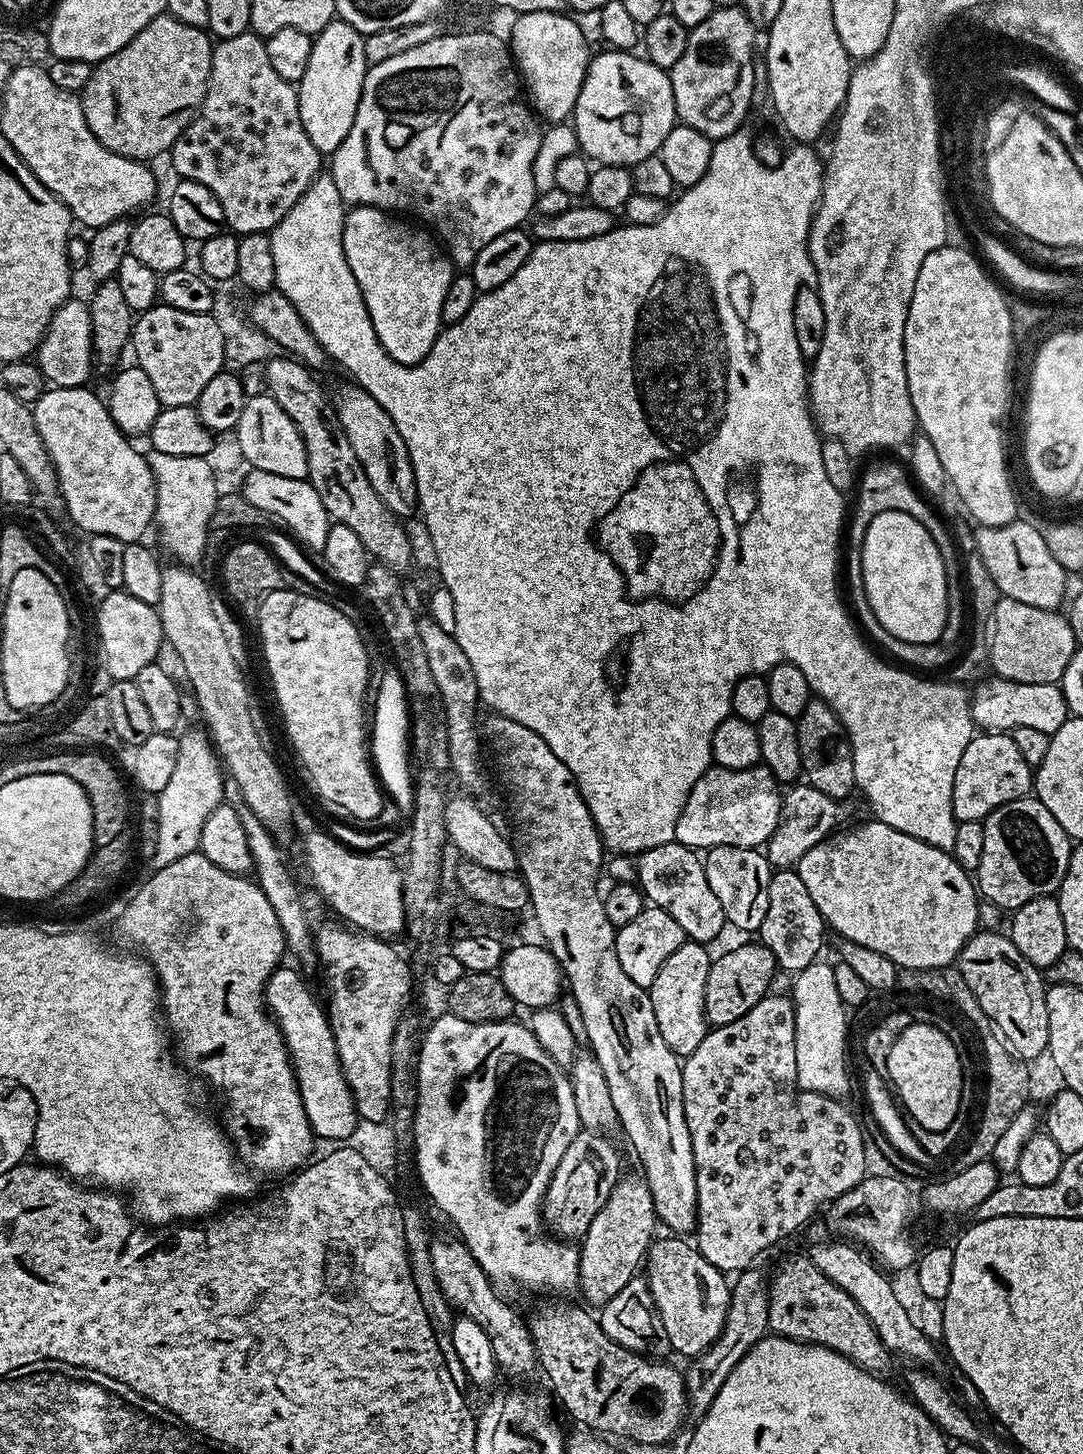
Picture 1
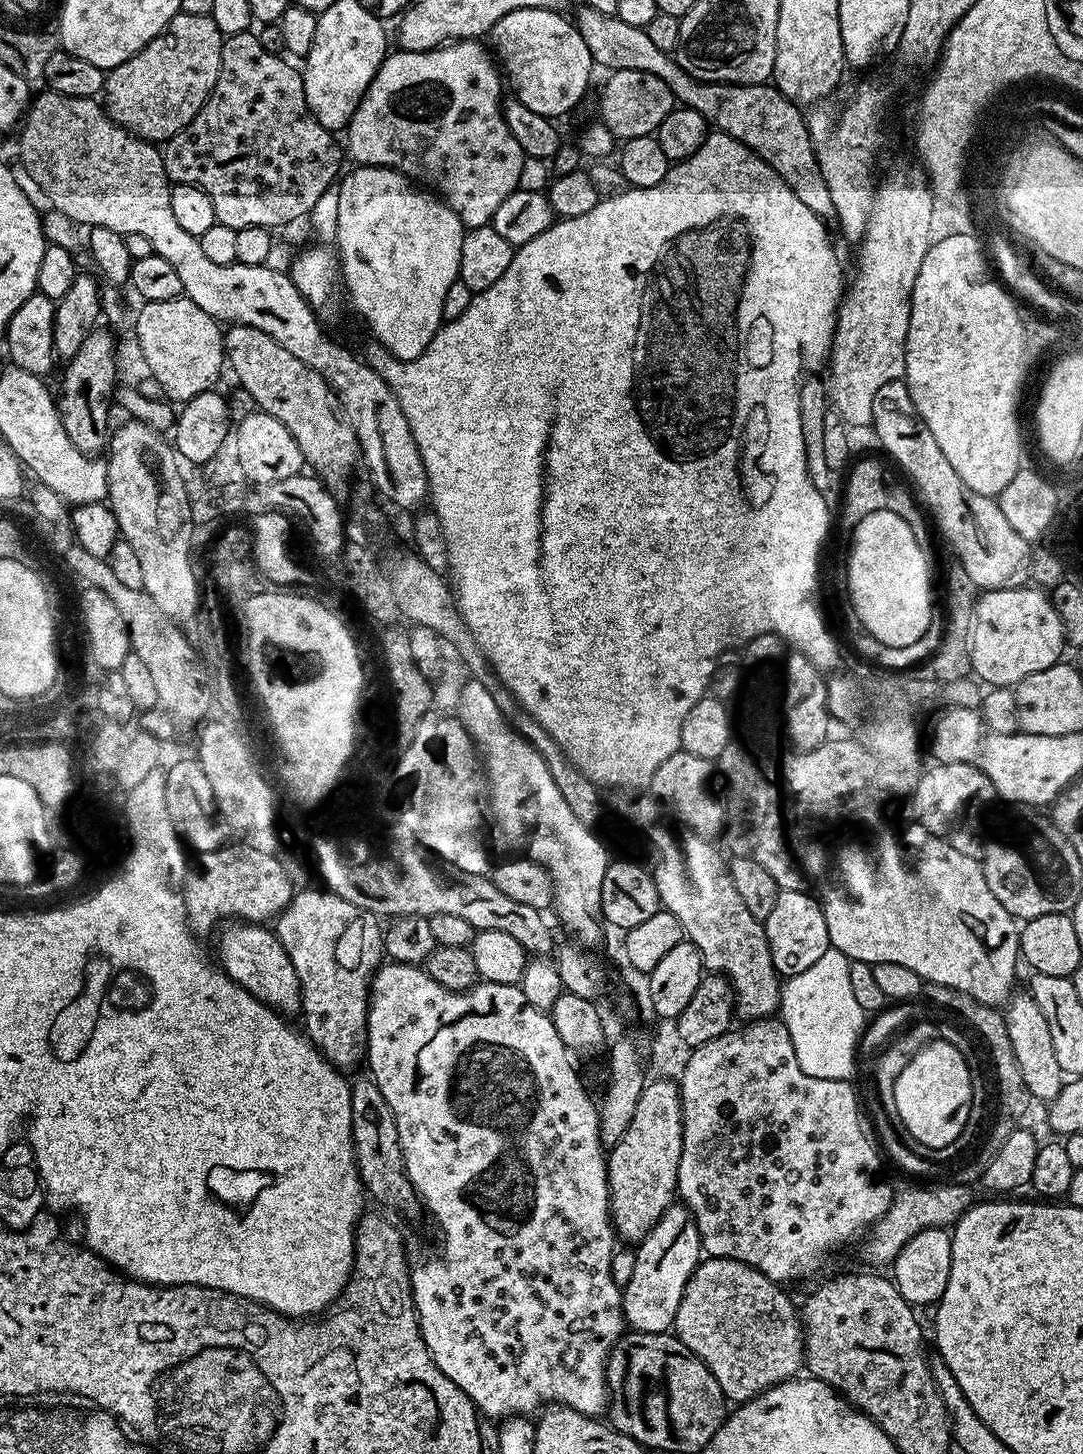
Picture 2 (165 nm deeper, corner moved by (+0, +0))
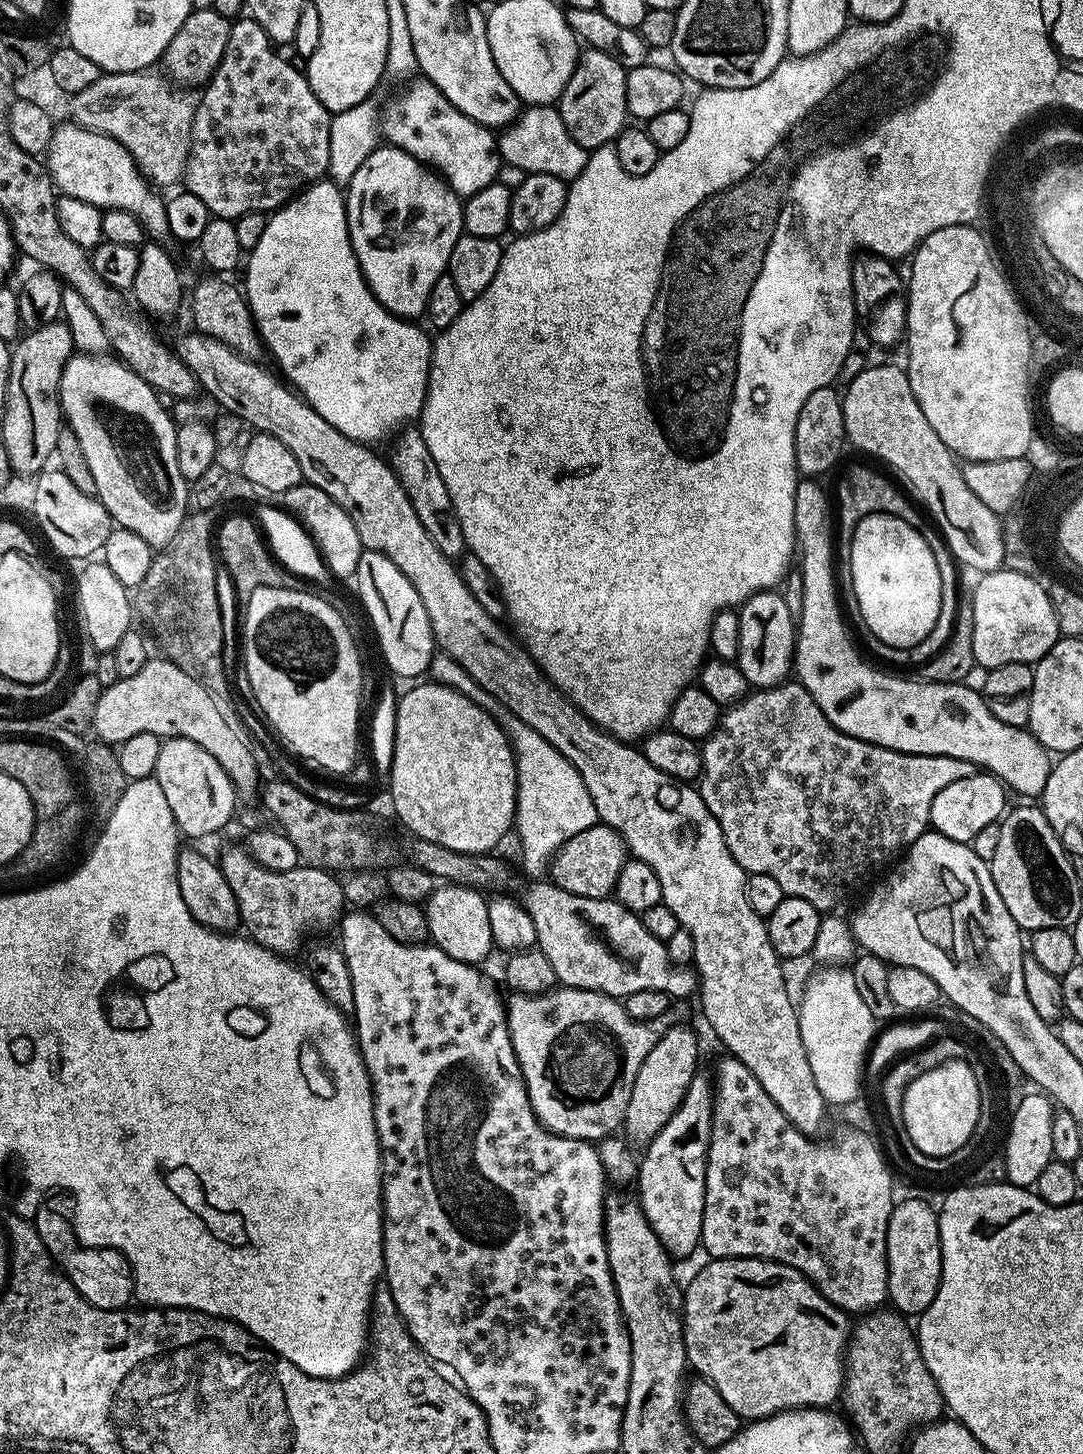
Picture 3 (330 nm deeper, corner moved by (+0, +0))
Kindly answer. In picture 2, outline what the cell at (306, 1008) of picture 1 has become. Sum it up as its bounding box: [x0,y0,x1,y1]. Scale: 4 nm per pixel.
[220,922,300,1014]

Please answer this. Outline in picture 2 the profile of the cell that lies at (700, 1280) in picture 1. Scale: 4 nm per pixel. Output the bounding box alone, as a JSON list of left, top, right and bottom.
[674,1258,804,1401]

